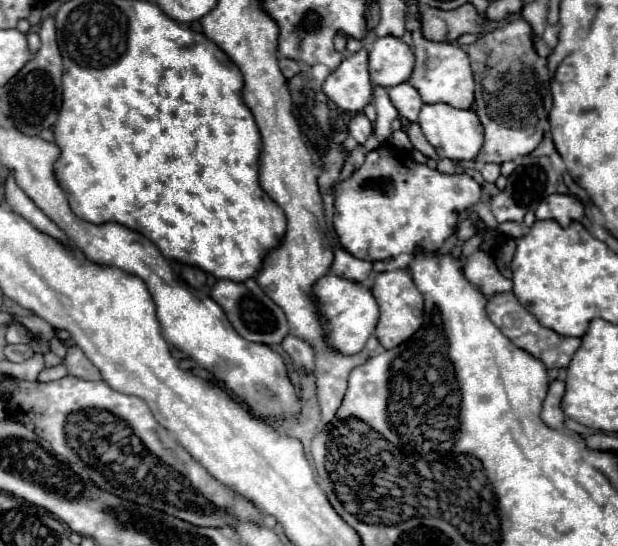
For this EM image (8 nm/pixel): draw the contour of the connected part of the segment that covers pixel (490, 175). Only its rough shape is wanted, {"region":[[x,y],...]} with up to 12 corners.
{"region":[[488,162],[480,166],[486,182],[496,182],[500,166]]}

